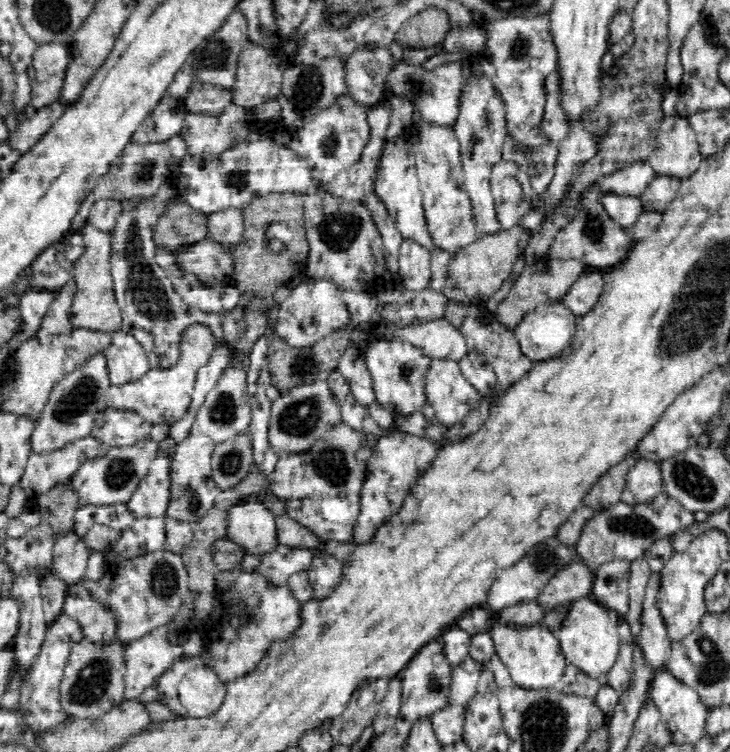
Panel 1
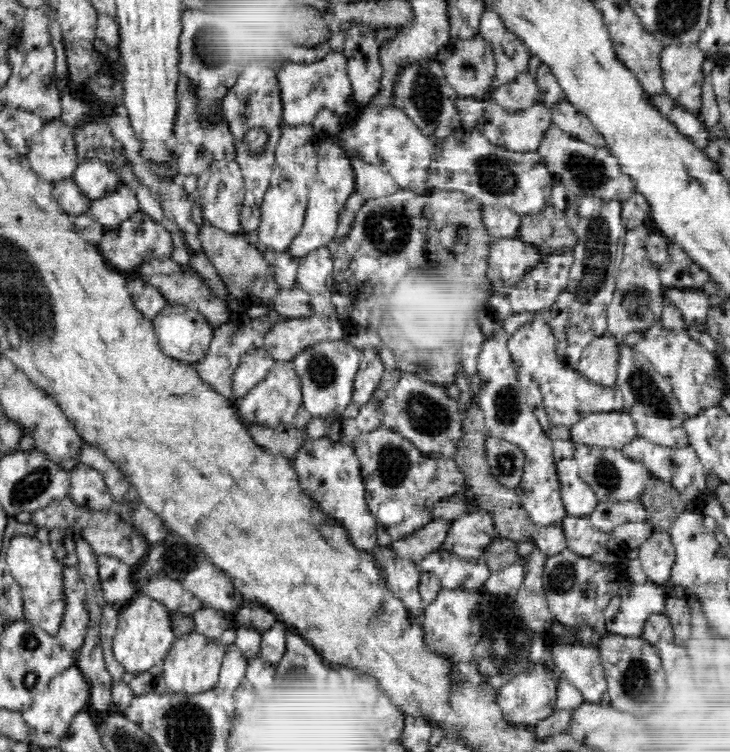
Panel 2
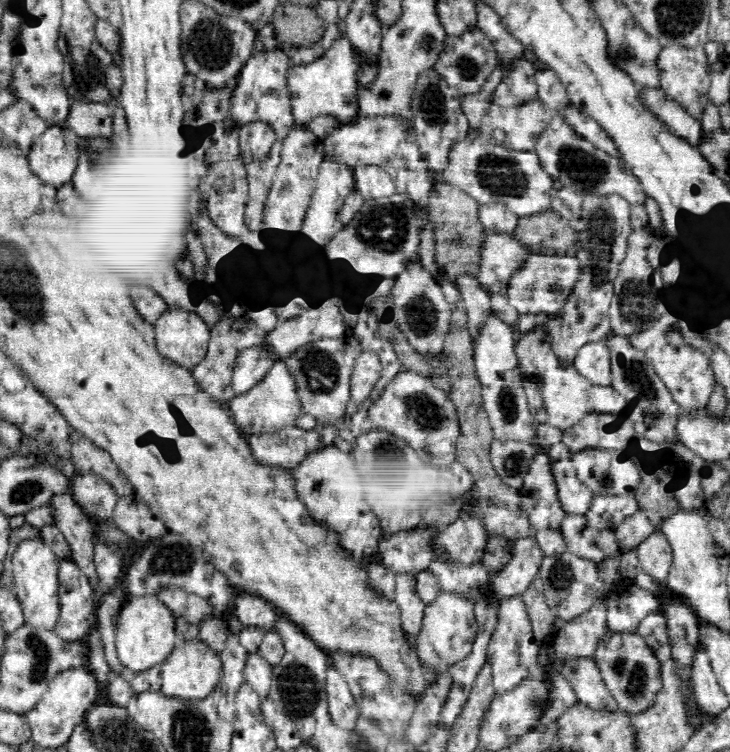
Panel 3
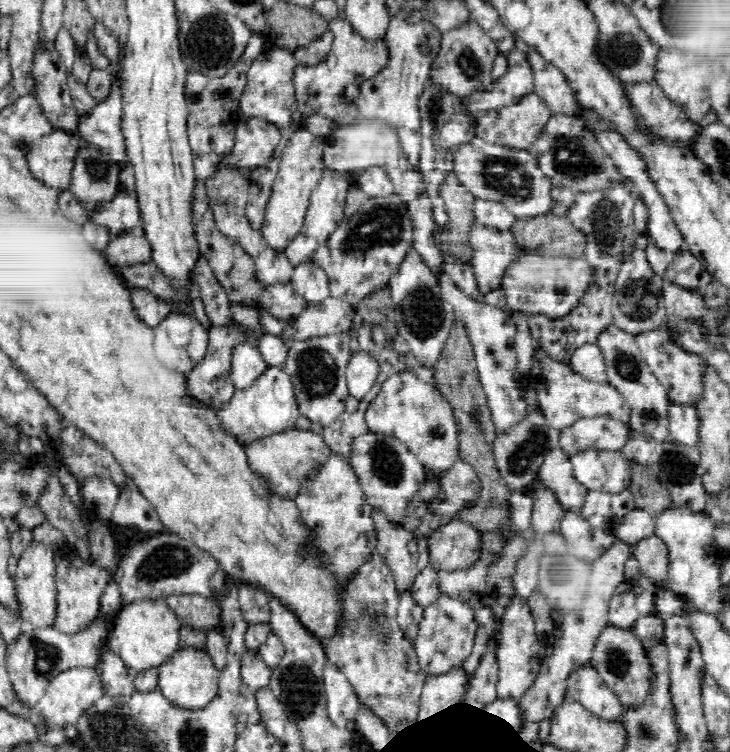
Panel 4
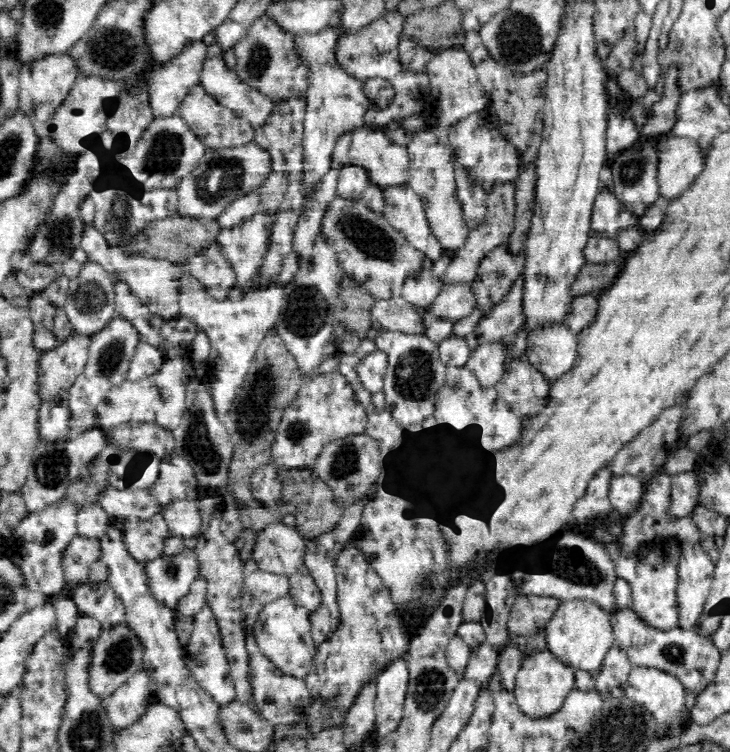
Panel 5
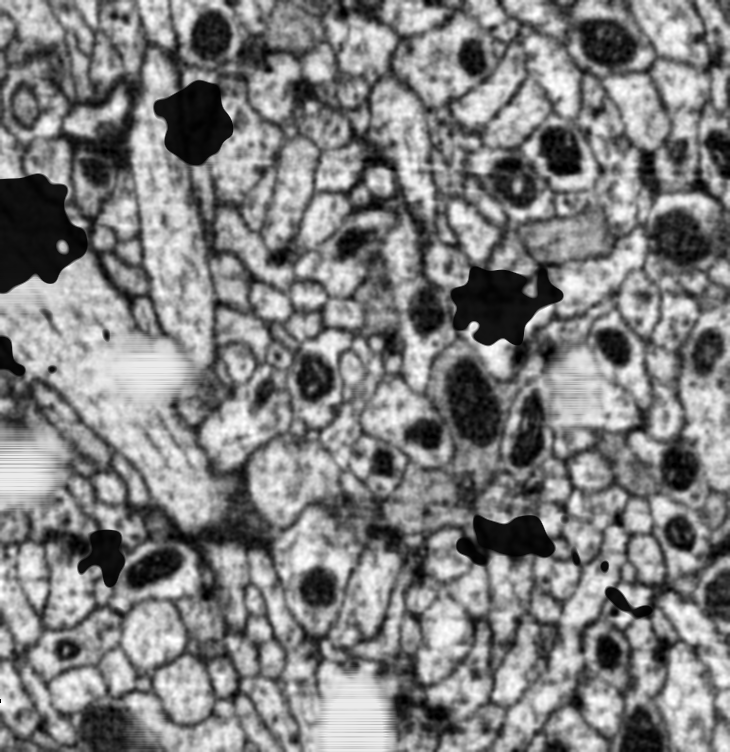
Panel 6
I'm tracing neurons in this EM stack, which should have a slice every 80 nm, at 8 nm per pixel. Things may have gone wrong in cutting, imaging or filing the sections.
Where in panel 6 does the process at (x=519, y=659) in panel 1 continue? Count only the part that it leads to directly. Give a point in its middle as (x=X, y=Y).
(x=185, y=688)

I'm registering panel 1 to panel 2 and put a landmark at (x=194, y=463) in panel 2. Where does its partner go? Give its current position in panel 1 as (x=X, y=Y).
(x=535, y=463)

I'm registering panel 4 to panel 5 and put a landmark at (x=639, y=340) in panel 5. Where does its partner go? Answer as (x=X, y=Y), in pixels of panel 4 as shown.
(x=90, y=340)

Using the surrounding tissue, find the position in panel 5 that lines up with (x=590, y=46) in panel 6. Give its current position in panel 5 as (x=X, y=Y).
(x=139, y=46)

